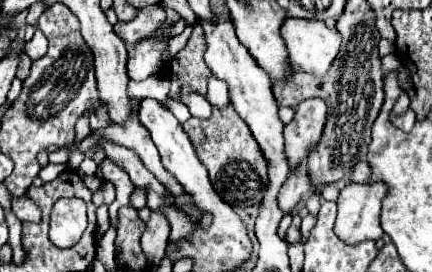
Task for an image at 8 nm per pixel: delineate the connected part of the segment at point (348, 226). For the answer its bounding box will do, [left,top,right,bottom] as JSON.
[334,181,388,245]

